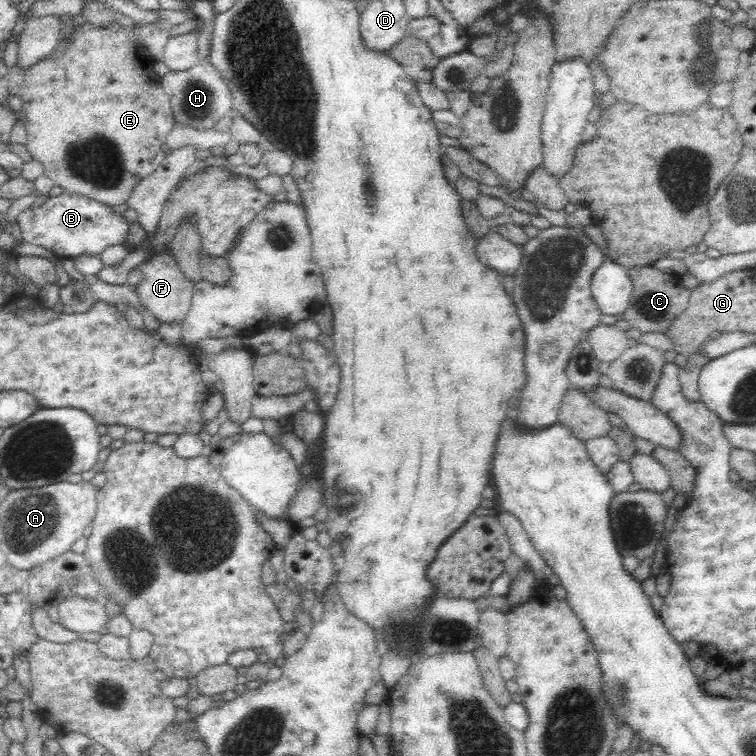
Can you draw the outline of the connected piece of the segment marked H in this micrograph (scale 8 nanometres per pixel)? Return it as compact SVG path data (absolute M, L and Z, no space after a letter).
M209 60L198 62L184 71L170 71L162 77L161 84L169 97L175 124L199 130L214 129L220 119L233 114L229 86Z

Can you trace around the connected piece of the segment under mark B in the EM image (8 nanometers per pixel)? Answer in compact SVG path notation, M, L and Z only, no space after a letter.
M63 191L59 196L48 196L17 216L24 241L52 251L59 258L99 255L108 247L125 243L130 223L112 207L97 200Z

